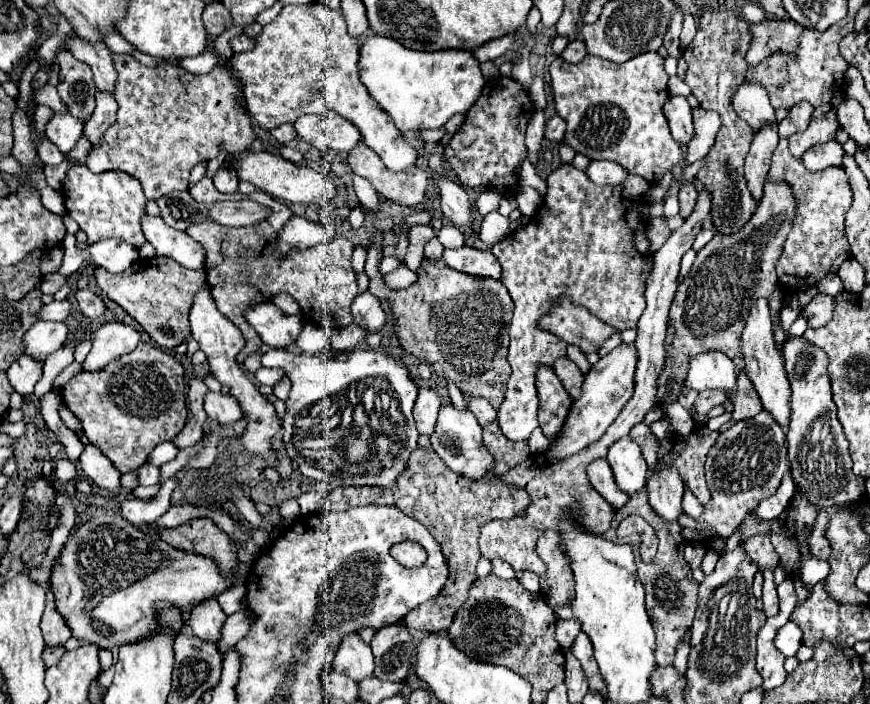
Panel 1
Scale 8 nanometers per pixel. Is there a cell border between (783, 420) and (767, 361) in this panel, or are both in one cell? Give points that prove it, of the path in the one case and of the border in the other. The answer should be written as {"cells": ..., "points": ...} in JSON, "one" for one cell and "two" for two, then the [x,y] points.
{"cells":"one","points":[[774,399]]}

